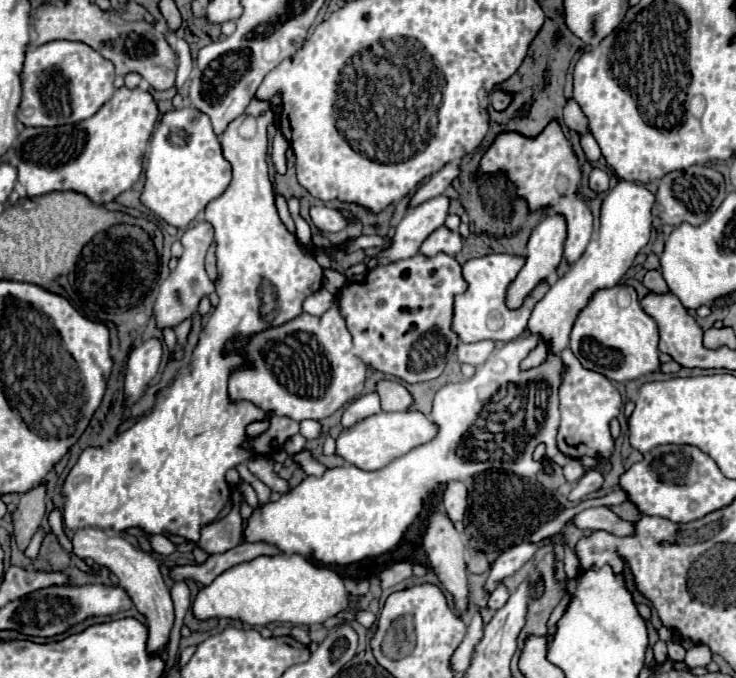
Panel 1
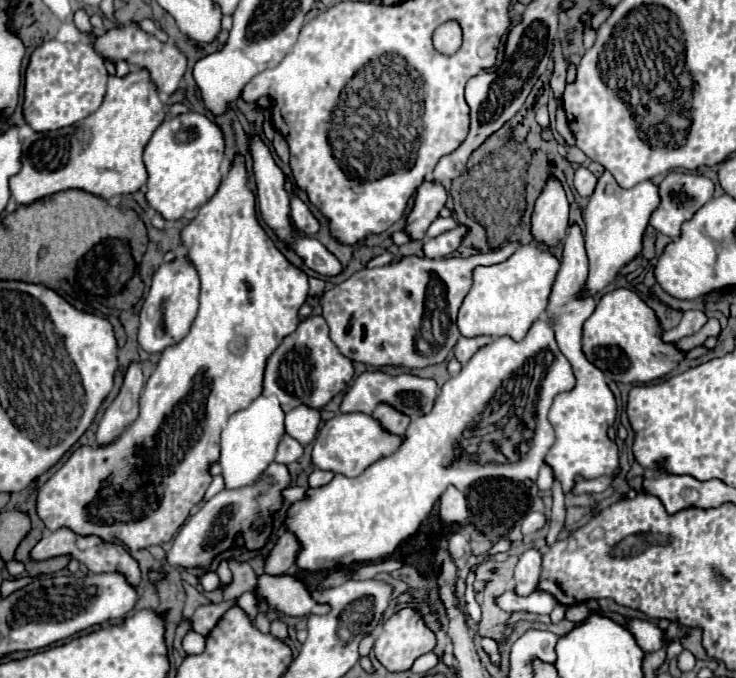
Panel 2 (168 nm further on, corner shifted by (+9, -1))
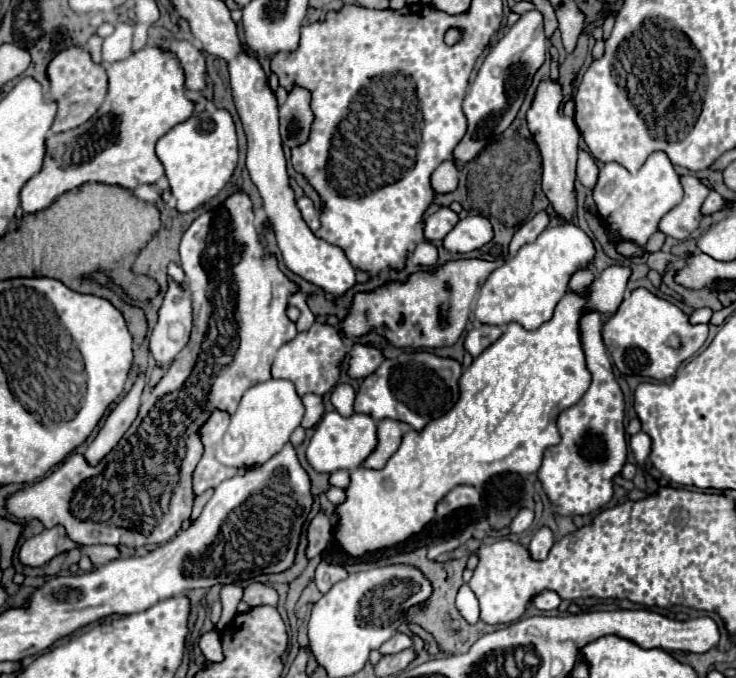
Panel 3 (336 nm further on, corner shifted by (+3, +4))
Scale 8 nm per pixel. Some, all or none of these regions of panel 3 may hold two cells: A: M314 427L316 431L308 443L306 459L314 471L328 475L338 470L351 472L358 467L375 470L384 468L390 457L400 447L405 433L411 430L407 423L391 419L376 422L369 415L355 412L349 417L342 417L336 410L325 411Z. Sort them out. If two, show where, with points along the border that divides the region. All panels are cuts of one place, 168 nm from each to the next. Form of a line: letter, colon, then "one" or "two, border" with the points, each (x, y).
A: two, border (377, 422), (375, 424), (375, 446), (361, 463), (361, 466)

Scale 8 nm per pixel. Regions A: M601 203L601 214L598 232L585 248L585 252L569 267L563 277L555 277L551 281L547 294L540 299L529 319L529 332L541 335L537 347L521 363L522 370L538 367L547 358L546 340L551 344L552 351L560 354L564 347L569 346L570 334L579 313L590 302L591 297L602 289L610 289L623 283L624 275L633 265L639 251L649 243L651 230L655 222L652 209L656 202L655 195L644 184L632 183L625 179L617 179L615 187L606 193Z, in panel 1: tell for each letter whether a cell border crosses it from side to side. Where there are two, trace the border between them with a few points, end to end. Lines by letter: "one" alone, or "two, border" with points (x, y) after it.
A: one

